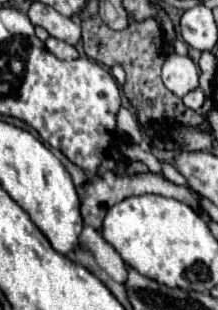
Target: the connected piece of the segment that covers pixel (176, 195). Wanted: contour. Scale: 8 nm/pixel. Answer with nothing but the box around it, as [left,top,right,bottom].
[81,173,197,229]

